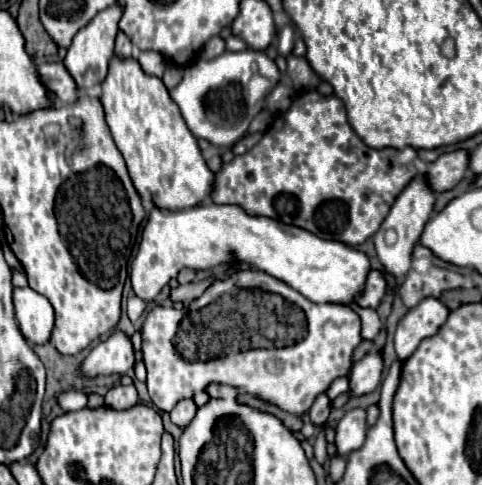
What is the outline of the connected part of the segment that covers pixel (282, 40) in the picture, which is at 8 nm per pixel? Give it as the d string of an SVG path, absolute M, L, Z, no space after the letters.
M287 24L285 28L281 28L277 32L277 48L283 58L287 58L291 54L291 50L293 50L293 26L291 24Z

